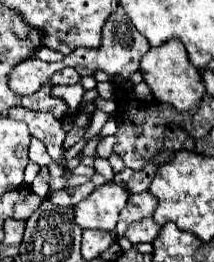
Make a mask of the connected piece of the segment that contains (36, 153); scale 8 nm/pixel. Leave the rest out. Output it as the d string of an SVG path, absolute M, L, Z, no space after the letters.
M32 139L28 155L30 155L30 161L36 163L36 165L50 165L52 163L52 157L48 157L48 153L44 149L44 143L40 139Z

